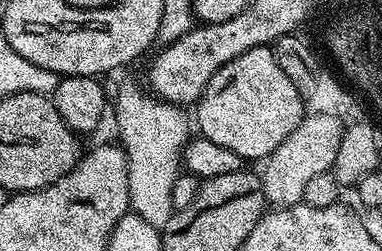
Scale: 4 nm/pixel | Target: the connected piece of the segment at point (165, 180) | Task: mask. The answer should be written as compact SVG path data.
M132 86L122 87L112 104L112 116L116 118L116 128L120 138L121 147L126 151L129 162L128 184L131 211L148 222L153 228L161 230L170 221L175 211L172 206L172 186L180 175L181 150L190 138L188 124L177 105L168 104L156 98L144 98L143 94Z

